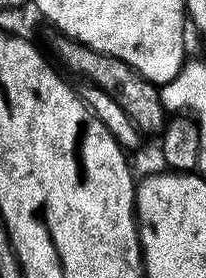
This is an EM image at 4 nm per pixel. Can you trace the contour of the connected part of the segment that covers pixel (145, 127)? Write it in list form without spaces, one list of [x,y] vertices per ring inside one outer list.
[[[54,35],[53,52],[57,55],[56,63],[62,69],[70,68],[77,76],[82,76],[82,81],[99,86],[99,90],[107,90],[115,102],[131,118],[131,122],[141,129],[146,137],[160,137],[165,131],[167,123],[167,105],[161,101],[158,85],[152,84],[147,78],[143,78],[130,64],[123,62],[114,56],[108,56],[105,52],[95,50],[83,42],[79,42],[70,36]]]

